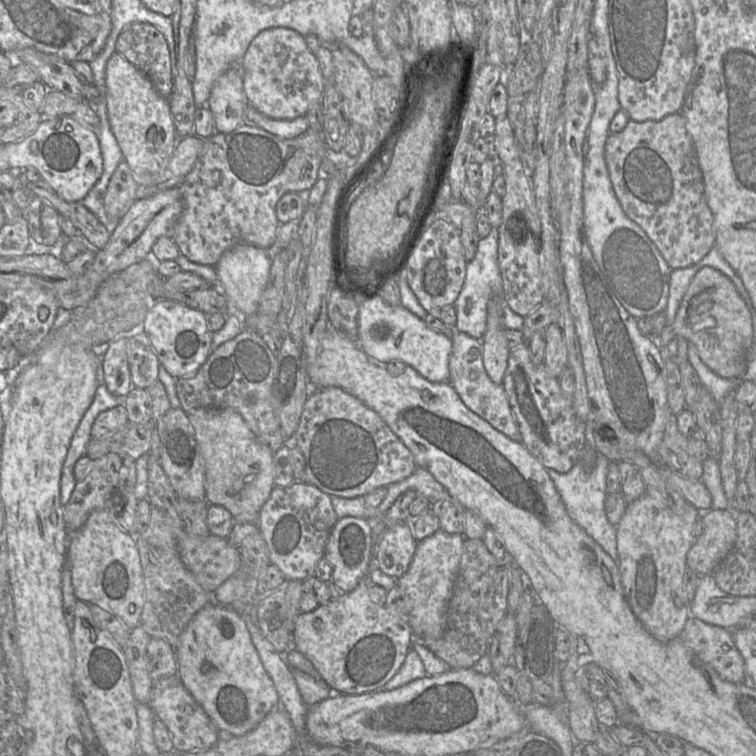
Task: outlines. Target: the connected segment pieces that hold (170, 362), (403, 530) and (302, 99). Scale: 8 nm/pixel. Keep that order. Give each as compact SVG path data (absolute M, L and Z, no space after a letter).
M174 300L157 301L145 316L143 330L151 342L159 363L175 379L193 377L210 355L210 344L214 332L207 325L206 314L197 308L190 308Z
M410 523L387 527L378 545L376 565L388 576L400 578L408 570L417 544Z
M277 27L261 31L251 41L242 58L241 72L248 106L272 119L292 120L305 115L312 103L320 101L325 87L319 63L308 49L304 36L289 28Z

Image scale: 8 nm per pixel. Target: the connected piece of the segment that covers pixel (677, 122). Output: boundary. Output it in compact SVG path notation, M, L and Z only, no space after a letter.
M680 113L668 115L660 121L629 120L622 131L607 138L605 161L623 211L644 230L672 270L696 264L716 245L715 221L707 203L694 145L686 130L686 120Z

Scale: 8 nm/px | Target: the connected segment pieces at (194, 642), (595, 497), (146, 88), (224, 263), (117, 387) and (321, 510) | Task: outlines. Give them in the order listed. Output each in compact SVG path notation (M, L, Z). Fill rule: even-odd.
M208 603L189 621L175 648L177 675L220 732L241 736L280 706L243 618L230 606Z
M598 453L595 467L591 473L585 472L582 460L580 459L567 473L559 473L553 469L547 469L547 472L561 496L570 518L593 538L619 565L616 526L609 522L605 513L605 500L608 494L606 478L609 463L610 461L607 457Z
M117 52L108 59L105 75L111 131L138 185L149 184L151 176L166 166L177 144L169 101L159 95L147 75Z
M238 243L227 249L214 265L230 304L234 304L246 316L257 311L260 298L267 285L272 260L266 248Z
M120 338L112 342L101 358L103 383L115 396L126 396L135 387L128 365L127 339Z
M297 481L287 487L275 485L258 516L258 529L268 546L270 563L276 565L287 580L304 581L315 576L316 566L325 555L327 541L337 520L331 497L316 486Z

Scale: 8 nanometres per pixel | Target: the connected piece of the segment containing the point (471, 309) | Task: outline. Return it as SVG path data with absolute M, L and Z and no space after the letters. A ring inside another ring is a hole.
M492 228L488 236L478 242L475 256L467 263L462 289L453 303L456 310L454 329L481 340L486 330L487 305L493 297L504 297L503 283L498 266L498 230Z

